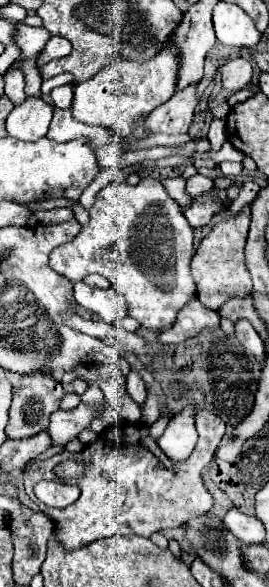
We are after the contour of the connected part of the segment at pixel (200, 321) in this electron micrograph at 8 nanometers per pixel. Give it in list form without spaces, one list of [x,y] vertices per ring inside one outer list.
[[[191,299],[177,315],[177,321],[171,329],[161,331],[157,335],[157,341],[163,345],[169,343],[183,343],[189,337],[195,337],[205,327],[219,325],[219,313],[203,307],[199,299]]]

